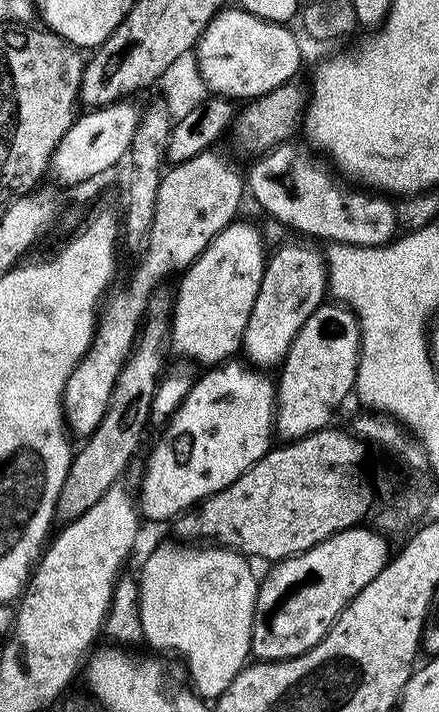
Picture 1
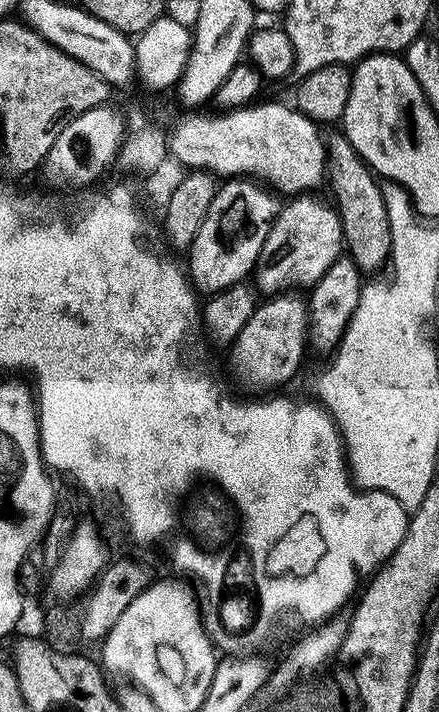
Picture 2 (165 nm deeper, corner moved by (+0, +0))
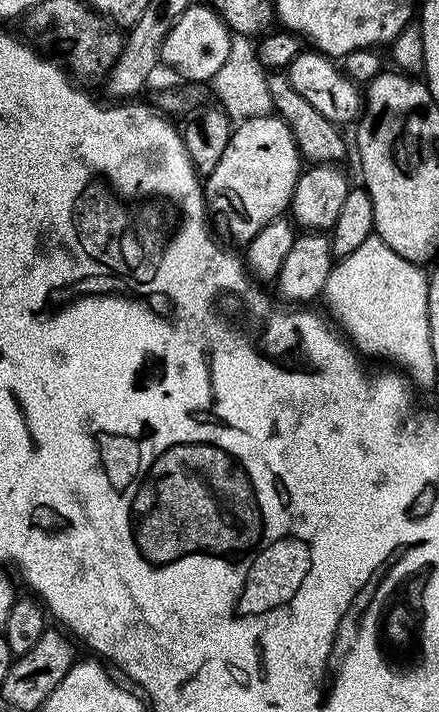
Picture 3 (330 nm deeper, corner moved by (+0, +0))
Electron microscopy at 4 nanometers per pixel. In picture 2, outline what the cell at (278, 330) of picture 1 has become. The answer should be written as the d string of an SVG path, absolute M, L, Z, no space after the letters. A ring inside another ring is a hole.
M312 194L293 197L285 207L279 209L276 219L269 225L267 240L263 244L261 257L263 263L270 264L266 276L278 280L282 288L294 288L302 280L312 286L337 261L344 250L344 233L339 213Z

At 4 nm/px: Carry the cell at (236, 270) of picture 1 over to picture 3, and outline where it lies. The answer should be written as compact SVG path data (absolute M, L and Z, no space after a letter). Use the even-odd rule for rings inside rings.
M269 114L237 123L218 166L203 181L211 223L230 239L247 246L263 227L281 219L280 212L289 211L301 168L301 152L279 116Z

